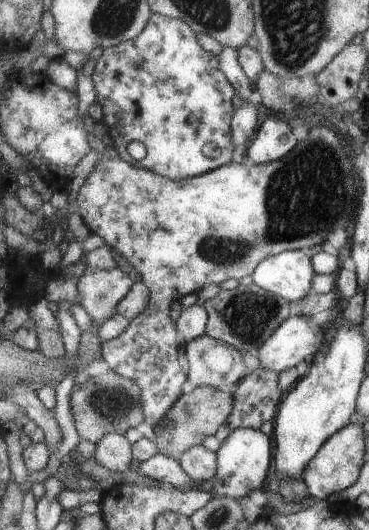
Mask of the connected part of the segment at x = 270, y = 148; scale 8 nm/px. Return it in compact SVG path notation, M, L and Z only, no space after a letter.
M272 116L263 122L254 138L249 158L255 164L268 164L284 158L298 146L298 136L290 122L282 116Z

